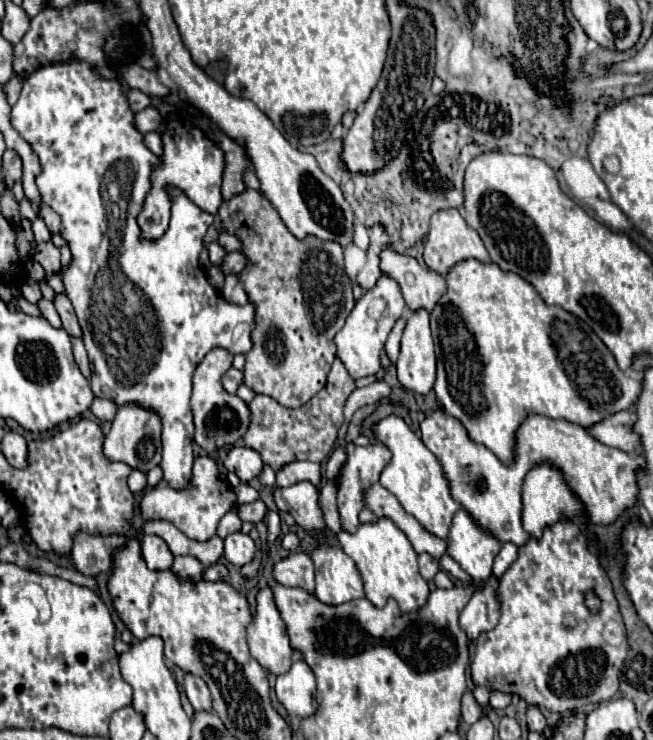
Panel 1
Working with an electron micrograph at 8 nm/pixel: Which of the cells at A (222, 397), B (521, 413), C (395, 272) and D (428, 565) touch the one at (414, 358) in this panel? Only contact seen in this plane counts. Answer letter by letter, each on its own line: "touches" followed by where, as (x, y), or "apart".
A: apart
B: touches (433, 350)
C: touches (420, 308)
D: apart

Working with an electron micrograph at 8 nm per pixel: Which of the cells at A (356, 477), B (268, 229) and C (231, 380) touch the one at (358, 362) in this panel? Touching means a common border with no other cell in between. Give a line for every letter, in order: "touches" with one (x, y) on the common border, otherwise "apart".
A: apart
B: touches (341, 329)
C: apart

